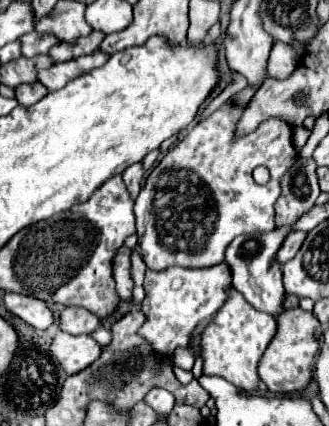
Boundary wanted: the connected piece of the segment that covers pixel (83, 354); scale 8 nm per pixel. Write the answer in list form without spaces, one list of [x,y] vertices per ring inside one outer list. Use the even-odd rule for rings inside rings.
[[[58,331],[52,341],[52,353],[66,375],[74,375],[90,367],[100,357],[102,347],[90,335],[68,335]]]

